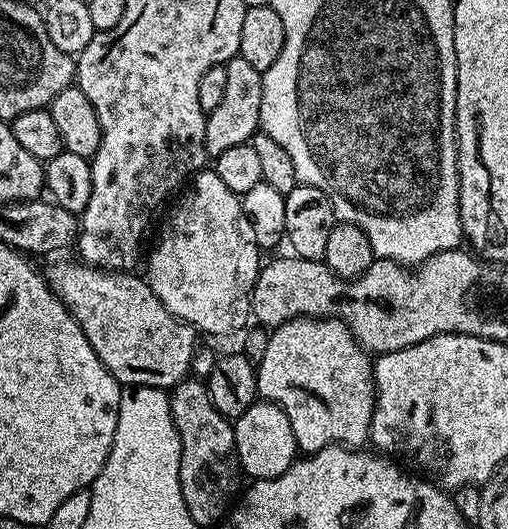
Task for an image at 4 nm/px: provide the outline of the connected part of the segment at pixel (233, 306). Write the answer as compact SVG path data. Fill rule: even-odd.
M206 167L202 169L200 173L193 174L191 180L188 182L187 188L176 200L177 199L177 206L170 211L169 218L166 219L165 226L162 227L161 234L157 237L157 246L149 253L149 274L147 274L147 280L151 291L155 291L159 303L163 303L163 307L167 307L167 311L171 315L175 315L178 321L193 326L194 330L200 331L202 334L204 334L203 332L233 333L236 329L241 328L241 330L244 330L246 328L245 317L241 314L241 308L243 308L244 305L246 308L246 295L252 294L253 285L257 282L257 275L263 264L263 257L255 243L255 231L251 231L251 223L245 220L241 212L241 197L235 191L231 191L231 187L227 187L227 183L223 183L223 179L219 179L216 171Z

